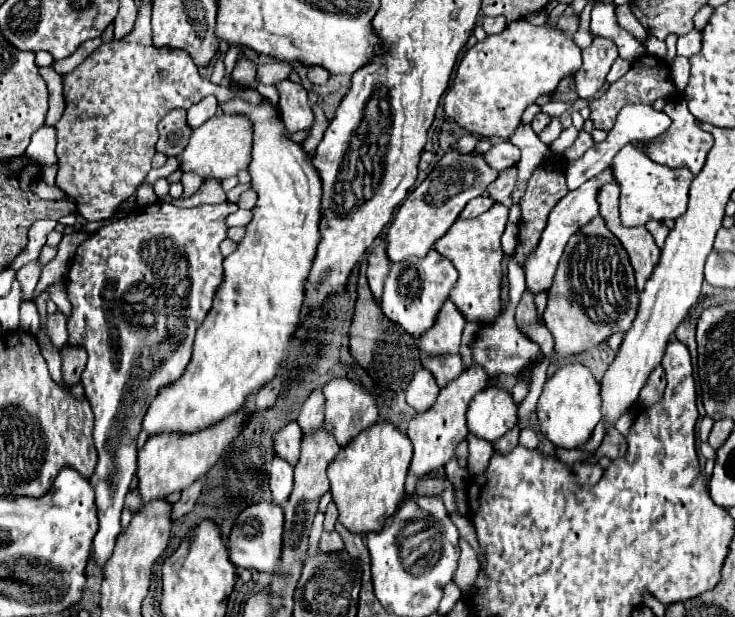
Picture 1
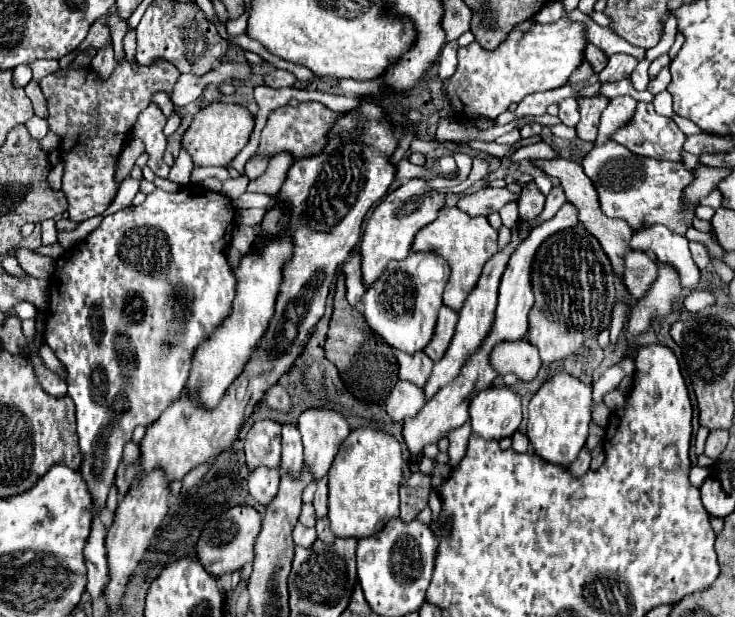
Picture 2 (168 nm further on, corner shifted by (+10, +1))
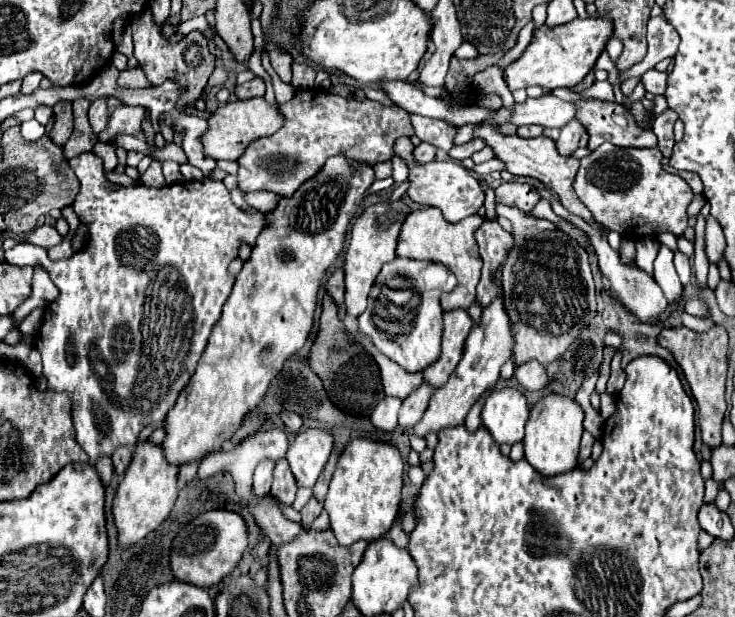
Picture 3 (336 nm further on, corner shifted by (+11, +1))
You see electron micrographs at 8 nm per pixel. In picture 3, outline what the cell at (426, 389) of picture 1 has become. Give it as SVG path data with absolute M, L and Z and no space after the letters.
M385 396L373 410L371 414L371 422L373 426L377 426L383 432L389 432L393 428L397 428L397 420L399 420L399 410L401 410L403 400L397 400L395 396Z

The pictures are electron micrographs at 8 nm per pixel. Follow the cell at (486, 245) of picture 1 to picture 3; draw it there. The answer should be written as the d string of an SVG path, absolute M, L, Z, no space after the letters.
M421 208L407 216L397 244L397 256L403 258L417 258L445 264L457 278L457 288L441 298L441 308L455 310L455 308L469 308L475 302L475 288L477 280L481 278L481 254L477 252L475 230L485 222L483 216L473 214L461 222L449 224L439 208Z

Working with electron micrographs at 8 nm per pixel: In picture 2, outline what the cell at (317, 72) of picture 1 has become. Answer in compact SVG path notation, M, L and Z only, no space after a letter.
M272 70L270 74L264 76L264 86L270 86L270 88L282 88L282 86L294 86L296 82L296 76L292 72L286 72L286 70Z

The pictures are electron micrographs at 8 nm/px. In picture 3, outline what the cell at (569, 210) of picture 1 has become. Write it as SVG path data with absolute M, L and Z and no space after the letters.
M501 290L497 294L497 298L489 304L489 308L483 308L481 320L471 328L469 338L465 340L465 348L463 348L463 356L457 364L457 368L453 370L453 374L449 376L447 384L441 386L429 400L429 408L425 412L425 416L421 418L421 422L415 424L413 434L423 438L429 432L439 432L441 428L453 428L453 426L461 426L465 422L465 416L469 412L469 408L487 392L491 390L497 380L499 380L499 370L501 366L513 358L513 330L509 324L509 314L505 312L505 304L501 300Z

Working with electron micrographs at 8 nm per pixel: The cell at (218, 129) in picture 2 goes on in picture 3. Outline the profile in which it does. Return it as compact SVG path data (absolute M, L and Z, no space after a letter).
M265 98L227 102L227 104L219 106L207 118L207 130L205 130L205 136L201 138L203 148L205 148L205 156L215 158L215 160L237 160L249 142L263 138L263 136L271 136L281 126L283 126L283 118L281 118L279 108L267 104Z

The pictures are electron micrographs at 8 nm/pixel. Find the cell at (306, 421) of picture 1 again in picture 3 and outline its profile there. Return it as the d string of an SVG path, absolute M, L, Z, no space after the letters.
M277 460L275 472L273 472L273 486L271 494L277 496L283 504L293 504L297 492L297 482L293 480L293 472L289 472L287 460Z

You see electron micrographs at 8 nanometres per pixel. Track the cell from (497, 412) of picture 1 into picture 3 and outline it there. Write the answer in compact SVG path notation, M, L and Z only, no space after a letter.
M495 388L483 406L481 422L497 444L515 444L523 440L529 406L523 392L515 388Z

